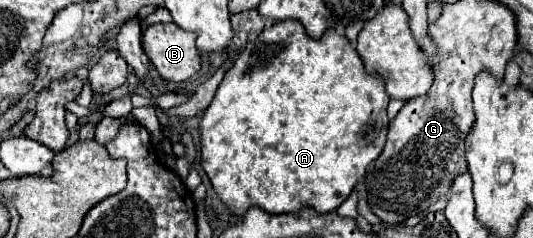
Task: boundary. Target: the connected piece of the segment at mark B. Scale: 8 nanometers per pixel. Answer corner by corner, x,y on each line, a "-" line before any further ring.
152,24
142,32
142,46
164,80
184,82
200,70
194,34
172,24

